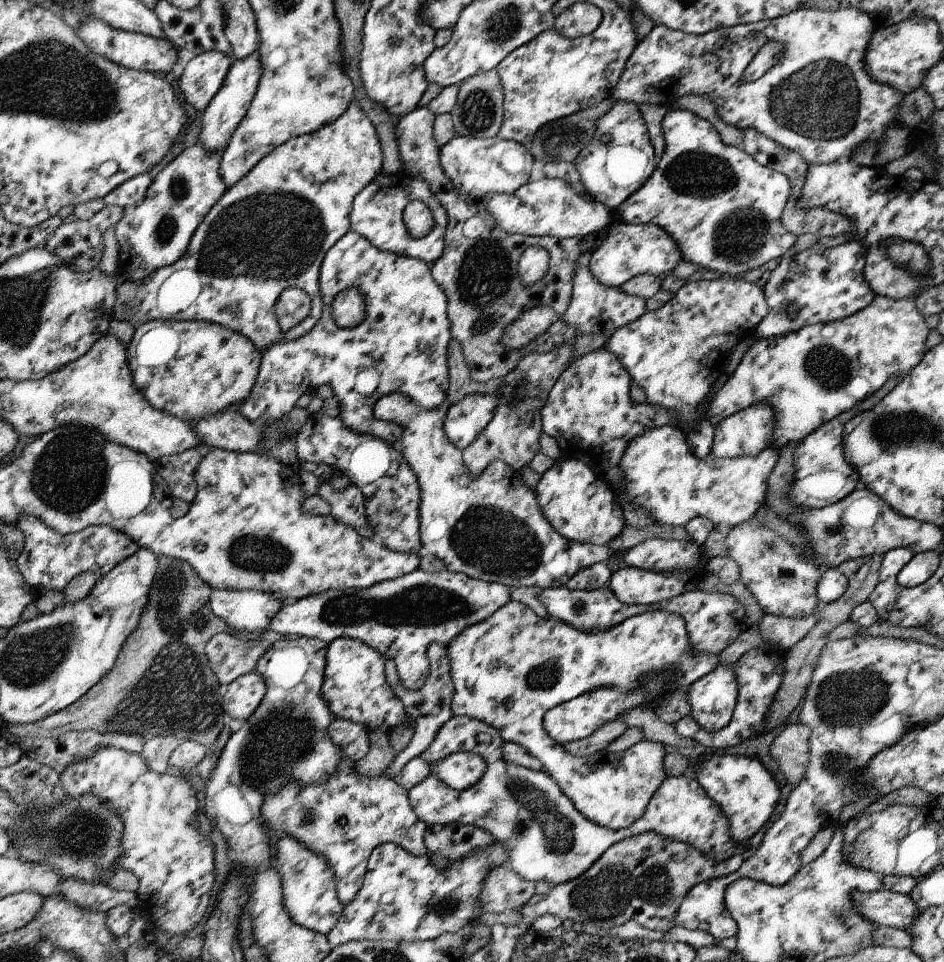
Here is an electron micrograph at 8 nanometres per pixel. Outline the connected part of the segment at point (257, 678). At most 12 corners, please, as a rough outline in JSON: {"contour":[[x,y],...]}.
{"contour":[[252,670],[223,687],[224,709],[250,719],[267,694]]}

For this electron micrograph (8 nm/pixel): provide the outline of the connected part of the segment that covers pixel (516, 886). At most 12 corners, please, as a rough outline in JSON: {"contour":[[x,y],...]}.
{"contour":[[502,865],[484,879],[483,912],[519,908],[535,881]]}

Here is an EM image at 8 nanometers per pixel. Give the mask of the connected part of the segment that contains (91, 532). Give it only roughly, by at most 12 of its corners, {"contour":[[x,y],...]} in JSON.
{"contour":[[38,517],[16,526],[15,561],[36,593],[106,575],[140,548],[110,525],[64,535]]}

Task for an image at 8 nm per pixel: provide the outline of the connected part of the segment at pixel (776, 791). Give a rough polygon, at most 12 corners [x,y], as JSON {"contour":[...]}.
{"contour":[[698,756],[698,781],[747,841],[782,786],[756,757]]}

